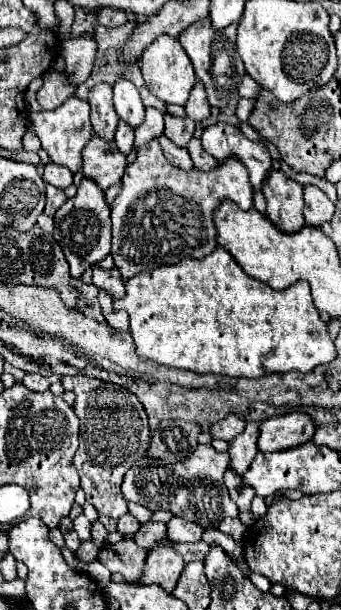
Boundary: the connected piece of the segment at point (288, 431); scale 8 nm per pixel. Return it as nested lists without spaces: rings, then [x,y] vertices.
[[[290,411],[286,415],[270,417],[260,423],[258,449],[262,453],[282,451],[286,447],[296,447],[314,437],[316,425],[308,413]]]

